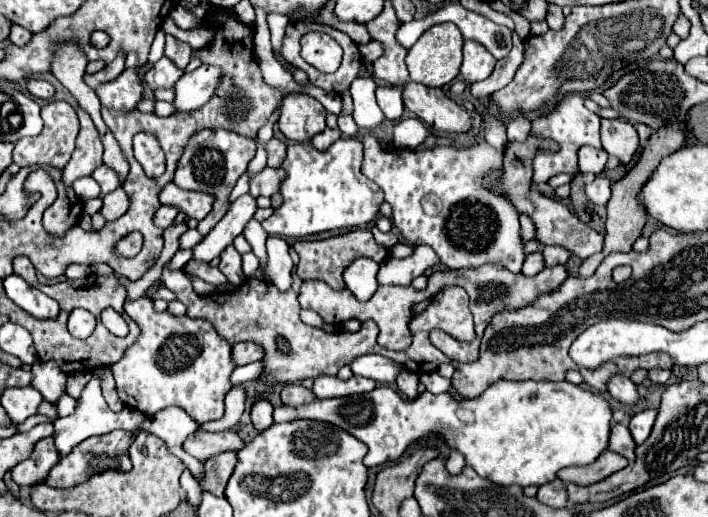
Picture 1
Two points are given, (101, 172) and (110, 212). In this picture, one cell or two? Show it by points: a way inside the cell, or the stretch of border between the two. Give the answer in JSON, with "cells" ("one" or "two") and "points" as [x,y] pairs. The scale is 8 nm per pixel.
{"cells":"two","points":[[102,195],[109,194],[109,192],[113,192],[113,190],[116,190],[118,187],[121,186]]}

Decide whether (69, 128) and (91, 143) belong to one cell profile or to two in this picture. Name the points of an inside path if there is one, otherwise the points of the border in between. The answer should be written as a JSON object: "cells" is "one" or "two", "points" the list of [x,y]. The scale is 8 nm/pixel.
{"cells":"two","points":[[63,169],[73,155],[76,148],[76,139],[80,132],[79,117],[75,109]]}

